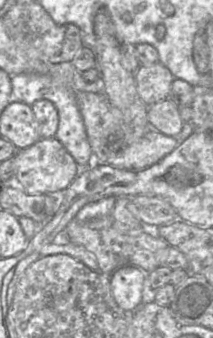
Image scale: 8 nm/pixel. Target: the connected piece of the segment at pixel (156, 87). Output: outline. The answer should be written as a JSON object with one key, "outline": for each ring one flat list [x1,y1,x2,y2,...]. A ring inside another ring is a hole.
{"outline":[[160,61,140,66,134,78,137,92,148,107,169,98,174,76]]}

